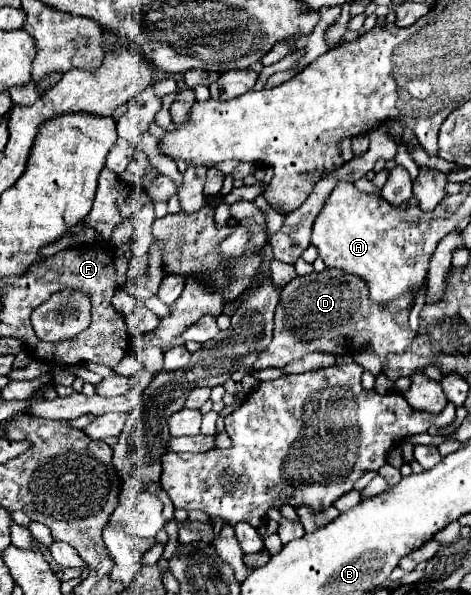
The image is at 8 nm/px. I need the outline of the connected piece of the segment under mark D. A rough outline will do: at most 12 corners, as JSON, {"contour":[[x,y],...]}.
{"contour":[[340,269],[282,289],[254,369],[314,351],[384,361],[414,331]]}

